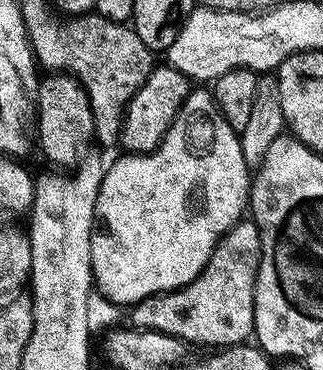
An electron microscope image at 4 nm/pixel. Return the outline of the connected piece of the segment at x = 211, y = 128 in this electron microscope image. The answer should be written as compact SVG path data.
M206 89L191 90L188 101L182 106L182 112L179 113L178 119L174 122L174 128L158 144L157 151L151 151L149 155L127 154L125 158L120 160L115 167L111 166L107 170L106 180L102 186L102 192L98 195L98 204L94 210L96 226L90 242L90 252L92 253L94 282L97 290L110 302L117 304L118 307L133 309L145 299L152 298L153 295L169 295L172 291L179 291L188 285L192 285L192 281L196 281L196 277L200 277L200 273L204 273L208 261L212 261L214 251L222 242L222 238L231 229L243 222L245 215L242 214L247 214L252 186L252 168L244 161L244 149L239 132L234 131L232 125L228 125L228 121L216 105L213 94Z

